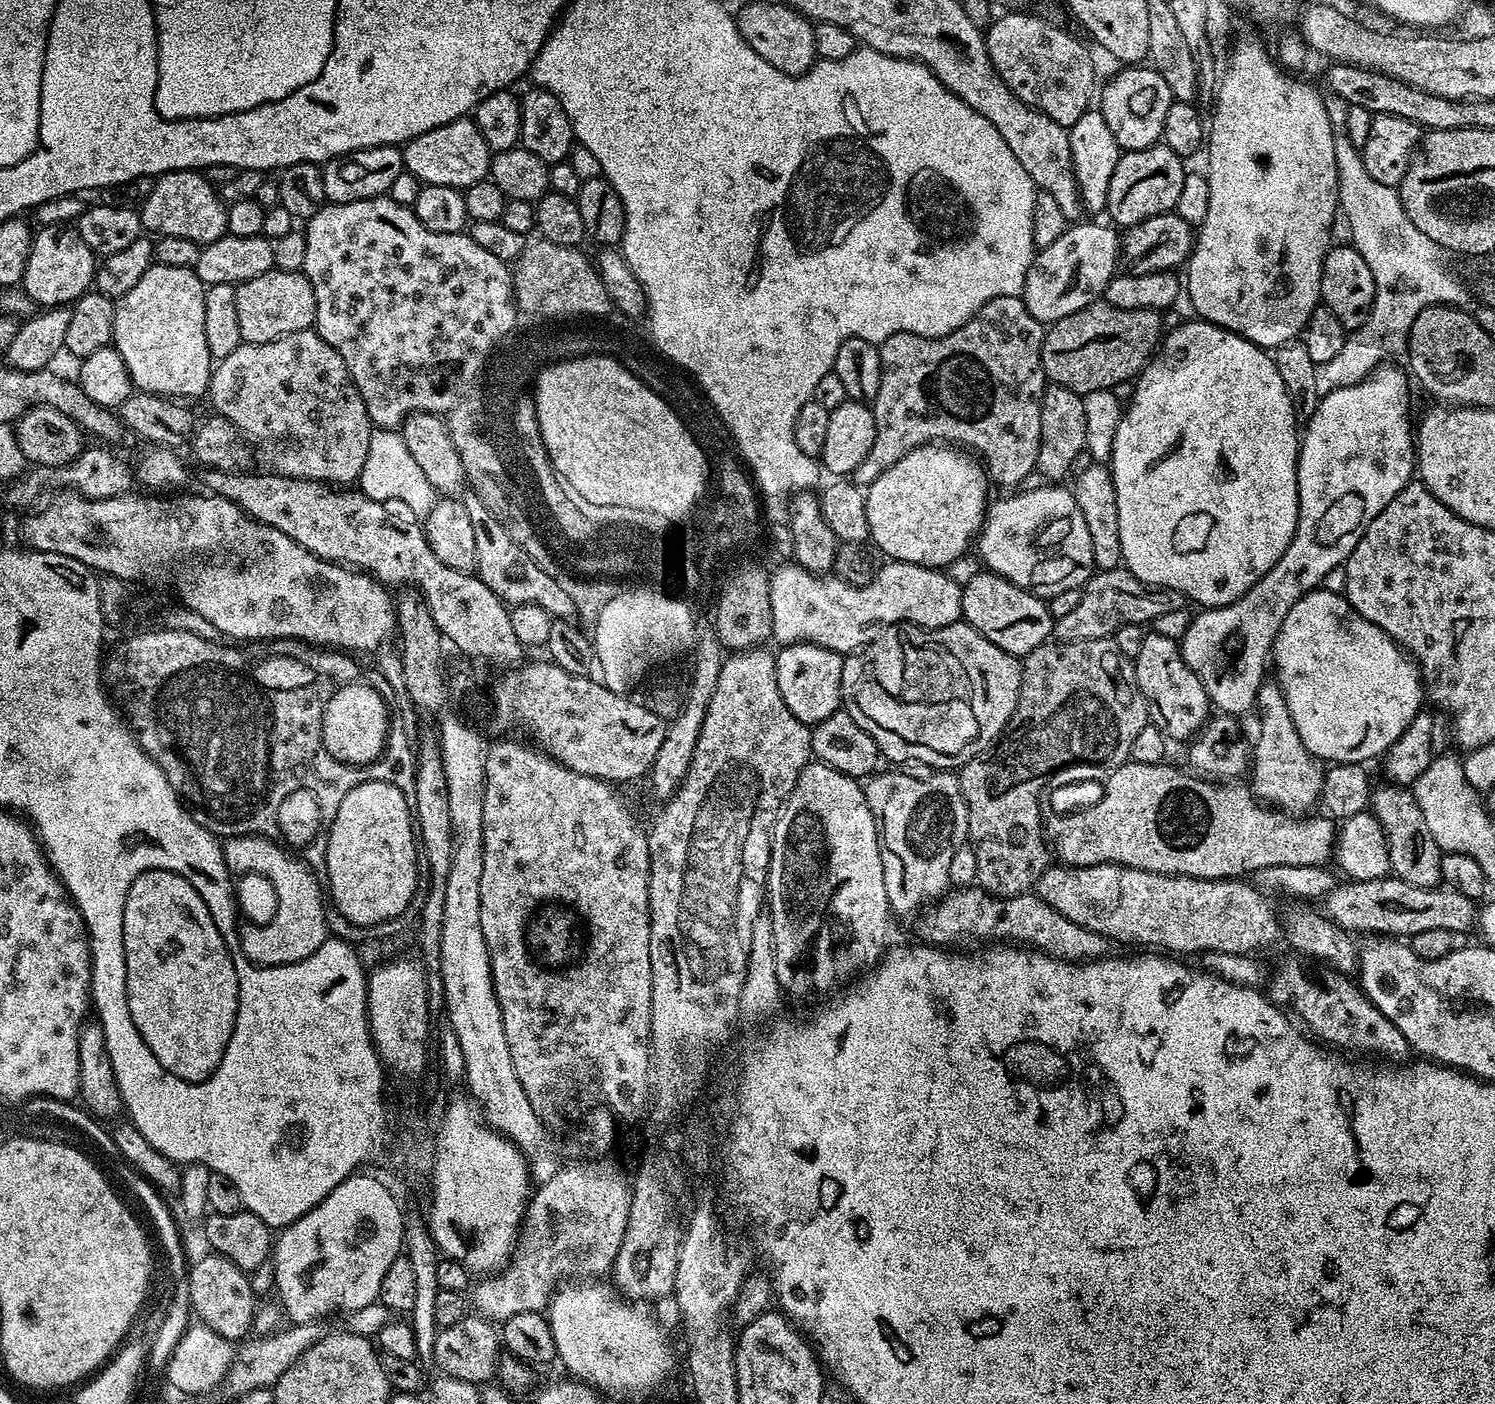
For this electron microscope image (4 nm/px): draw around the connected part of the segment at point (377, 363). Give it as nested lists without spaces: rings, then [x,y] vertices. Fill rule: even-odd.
[[[375,196],[369,200],[346,202],[345,204],[325,203],[306,222],[303,229],[306,240],[306,254],[303,274],[312,284],[314,302],[316,303],[315,332],[320,335],[338,354],[342,354],[342,362],[346,362],[346,370],[350,370],[356,389],[360,392],[362,402],[368,411],[368,418],[380,430],[396,430],[404,420],[414,412],[432,412],[447,414],[461,402],[463,393],[489,367],[493,359],[492,351],[499,340],[504,340],[516,328],[518,309],[512,294],[512,273],[505,261],[494,258],[494,254],[482,250],[478,242],[474,242],[464,232],[454,234],[438,234],[434,230],[426,230],[422,222],[418,222],[416,213],[406,204],[394,202],[391,196]]]

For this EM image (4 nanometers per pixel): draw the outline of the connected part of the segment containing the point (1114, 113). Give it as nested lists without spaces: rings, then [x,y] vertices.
[[[1124,66],[1119,70],[1105,88],[1103,85],[1099,89],[1098,111],[1106,118],[1106,126],[1110,126],[1110,134],[1114,134],[1121,150],[1133,152],[1149,148],[1163,137],[1166,110],[1170,110],[1173,101],[1172,91],[1162,74],[1150,66]]]

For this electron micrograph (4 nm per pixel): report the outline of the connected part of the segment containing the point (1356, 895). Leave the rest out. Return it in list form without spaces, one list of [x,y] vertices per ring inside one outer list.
[[[1395,878],[1382,880],[1353,880],[1342,882],[1329,896],[1323,897],[1322,911],[1333,924],[1343,928],[1349,934],[1387,934],[1392,938],[1410,938],[1414,934],[1422,934],[1422,930],[1446,930],[1453,934],[1473,931],[1478,920],[1477,901],[1466,898],[1466,894],[1458,894],[1443,886],[1423,888],[1412,886],[1408,882]]]

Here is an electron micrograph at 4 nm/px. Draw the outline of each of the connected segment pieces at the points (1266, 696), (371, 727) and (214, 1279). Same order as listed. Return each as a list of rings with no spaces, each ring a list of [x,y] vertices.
[[[1275,682],[1261,684],[1254,705],[1255,715],[1260,715],[1260,729],[1256,732],[1256,744],[1251,749],[1250,756],[1250,787],[1257,801],[1271,806],[1289,816],[1297,818],[1311,813],[1317,807],[1320,791],[1323,788],[1325,765],[1302,746],[1302,738],[1298,738],[1298,730],[1294,730],[1294,718],[1290,718],[1290,710],[1286,706],[1286,698],[1282,694],[1280,685]]]
[[[348,684],[333,692],[323,715],[323,745],[333,758],[353,766],[365,766],[381,757],[390,731],[383,696],[373,685]]]
[[[213,1252],[208,1253],[200,1262],[192,1264],[189,1269],[186,1277],[189,1305],[195,1315],[196,1312],[199,1315],[199,1321],[227,1340],[238,1342],[245,1339],[253,1329],[258,1307],[249,1275],[234,1266],[229,1259]]]

